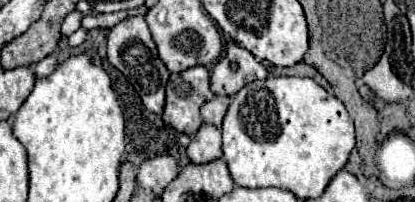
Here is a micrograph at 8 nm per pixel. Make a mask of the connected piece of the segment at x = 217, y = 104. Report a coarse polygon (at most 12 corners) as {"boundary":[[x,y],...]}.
{"boundary":[[215,95],[201,107],[205,123],[221,127],[231,99]]}

